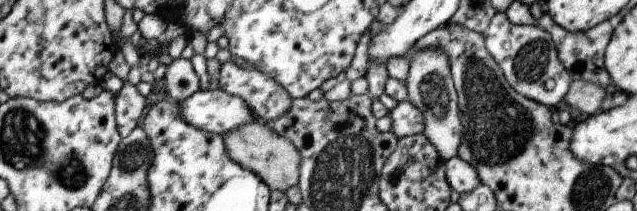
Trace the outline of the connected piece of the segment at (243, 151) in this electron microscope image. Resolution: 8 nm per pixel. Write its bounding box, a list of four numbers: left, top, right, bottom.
[221,120,299,191]

